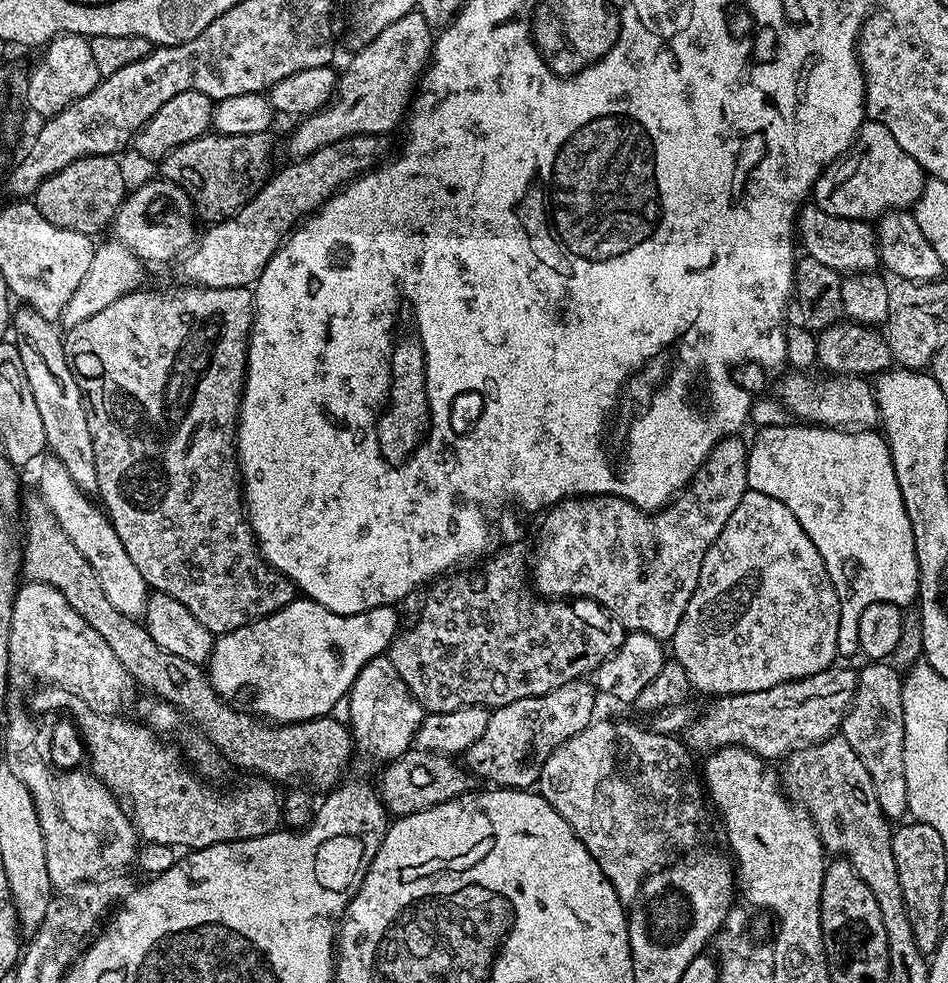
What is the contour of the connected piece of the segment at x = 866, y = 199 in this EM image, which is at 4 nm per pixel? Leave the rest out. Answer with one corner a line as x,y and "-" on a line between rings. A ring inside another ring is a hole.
865,119
848,151
833,164
828,164
816,180
814,202
831,216
871,221
892,208
911,209
925,183
924,169
902,150
902,146
898,146
898,142
894,142
894,134
890,134
886,126

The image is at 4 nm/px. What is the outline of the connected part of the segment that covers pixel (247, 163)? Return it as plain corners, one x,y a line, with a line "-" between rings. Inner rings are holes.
268,132
245,136
205,134
167,152
159,161
158,172
170,183
185,188
189,198
196,203
195,215
213,225
234,215
269,179
268,163
272,160
270,137

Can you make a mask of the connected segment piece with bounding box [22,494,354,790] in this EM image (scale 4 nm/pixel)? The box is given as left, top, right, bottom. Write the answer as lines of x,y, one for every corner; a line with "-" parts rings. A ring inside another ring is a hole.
32,494
29,500
27,497
22,504
22,572
25,577
28,576
29,581
49,584
52,588
58,589
66,598
66,602
70,602
70,606
78,610
82,619
90,626
94,626
94,630
98,630
102,642
106,642
106,646
114,650
114,658
122,662
124,669
132,675
133,681
139,687
141,684
146,691
153,692
156,695
153,697
157,701
175,708
185,721
193,720
200,727
199,735
207,740
227,763
229,760
234,767
245,768
248,771
245,773
255,774
273,782
296,780
292,782
303,782
313,789
324,788
323,790
331,790
341,783
340,771
347,766
348,755
353,755
354,752
350,728
343,719
335,720
335,715
329,714
313,720
303,720
297,724
277,724
265,722
253,716
251,712
245,712
236,705
229,704
214,690
214,686
208,680
207,671
201,665
186,662
186,658
178,658
178,654
170,654
170,650
162,650
162,646
158,646
158,642
150,638
148,629
143,623
122,614
122,610
118,610
108,601
94,566
90,566
90,562
82,558
82,550
78,550
78,546
74,546
74,542
66,538
66,530
58,526
46,502
36,494

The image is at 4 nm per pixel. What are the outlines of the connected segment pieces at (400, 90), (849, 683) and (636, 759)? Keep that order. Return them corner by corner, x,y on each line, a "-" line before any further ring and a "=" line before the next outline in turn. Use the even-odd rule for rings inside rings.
420,11
407,12
398,22
386,26
339,73
336,91
331,100
318,112
304,119
308,128
328,132
324,140
332,143
351,136
379,136
388,134
405,119
410,101
417,91
418,81
425,75
430,63
434,29
427,24
=
833,666
813,676
804,676
801,680
788,680
784,684
774,686
770,690
743,692
733,696
721,696
713,699
712,704
700,717
693,719
686,729
686,740
693,749
715,750
721,746
739,746
748,748
769,762
779,761
787,757
789,752
804,748
807,744
817,744
829,736
837,735
844,723
844,715
856,693
857,673
848,668
=
599,720
574,734
574,738
558,746
558,750
546,758
538,792
566,818
586,850
590,850
594,862
602,866
602,874
606,874
620,901
628,906
636,899
645,878
669,859
668,852
684,854
697,847
702,780
697,769
696,772
692,769
693,753
689,745
679,744
675,735
623,724
620,720

